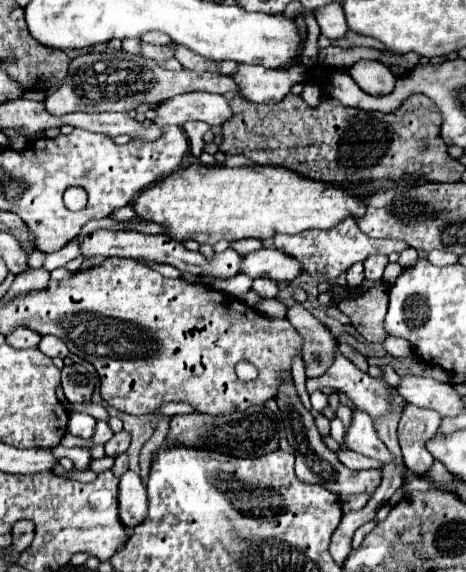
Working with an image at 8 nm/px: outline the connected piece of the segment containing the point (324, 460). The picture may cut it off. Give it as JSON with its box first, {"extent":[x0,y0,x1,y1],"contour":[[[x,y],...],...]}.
{"extent":[275,374,381,496],"contour":[[[283,374],[281,390],[279,390],[279,394],[277,394],[275,400],[277,400],[279,410],[281,410],[281,418],[283,418],[283,424],[285,424],[285,430],[287,430],[287,440],[289,440],[289,444],[295,450],[295,474],[297,474],[297,478],[301,482],[325,486],[327,490],[335,492],[337,496],[349,496],[349,494],[361,494],[361,492],[373,494],[373,490],[381,482],[381,470],[359,470],[359,472],[351,472],[349,468],[345,468],[337,460],[337,456],[333,452],[327,450],[327,446],[323,444],[321,434],[319,434],[319,430],[315,426],[313,414],[303,408],[301,400],[299,400],[299,396],[295,392],[291,374]]]}

